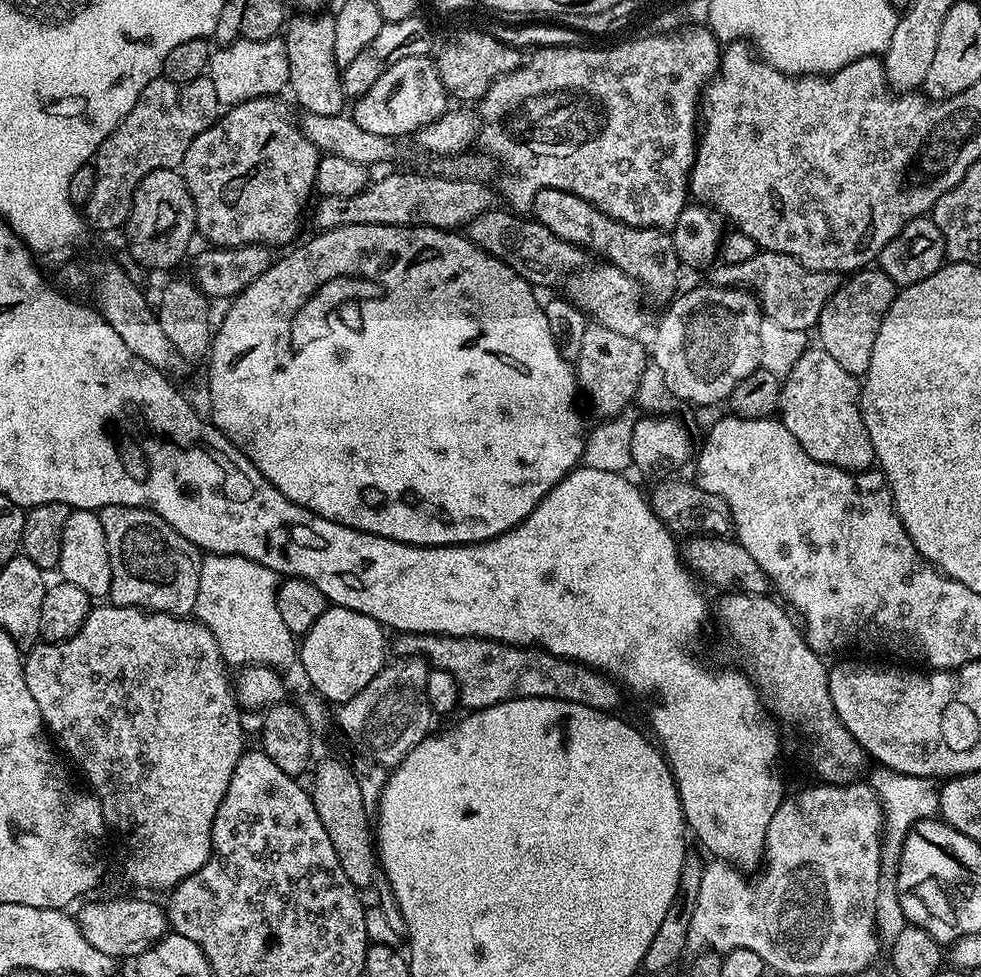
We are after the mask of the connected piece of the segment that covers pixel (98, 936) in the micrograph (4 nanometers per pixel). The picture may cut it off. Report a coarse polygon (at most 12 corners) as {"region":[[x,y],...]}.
{"region":[[136,896],[92,900],[78,915],[86,942],[113,958],[143,954],[170,928]]}

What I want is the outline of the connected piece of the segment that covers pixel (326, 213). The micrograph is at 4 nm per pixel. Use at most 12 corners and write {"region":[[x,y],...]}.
{"region":[[392,172],[320,196],[316,228],[463,229],[493,207],[478,180]]}

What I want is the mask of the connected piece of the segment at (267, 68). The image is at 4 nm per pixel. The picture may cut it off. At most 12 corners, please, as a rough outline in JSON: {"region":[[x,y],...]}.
{"region":[[283,39],[235,40],[211,53],[222,106],[288,88]]}

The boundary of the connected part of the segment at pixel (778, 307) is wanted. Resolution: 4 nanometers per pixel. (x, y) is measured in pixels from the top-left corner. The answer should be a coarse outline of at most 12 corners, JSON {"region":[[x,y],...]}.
{"region":[[758,250],[707,269],[709,285],[743,288],[763,319],[815,329],[839,272]]}

